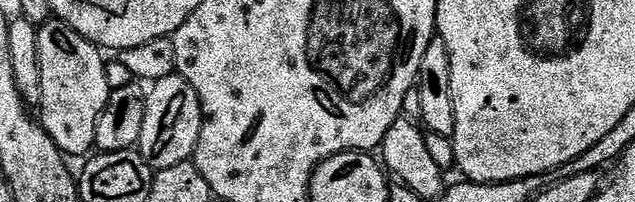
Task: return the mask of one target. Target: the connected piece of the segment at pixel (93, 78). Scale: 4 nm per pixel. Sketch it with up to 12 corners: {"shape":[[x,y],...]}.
{"shape":[[39,25],[38,123],[68,158],[96,148],[101,49]]}

